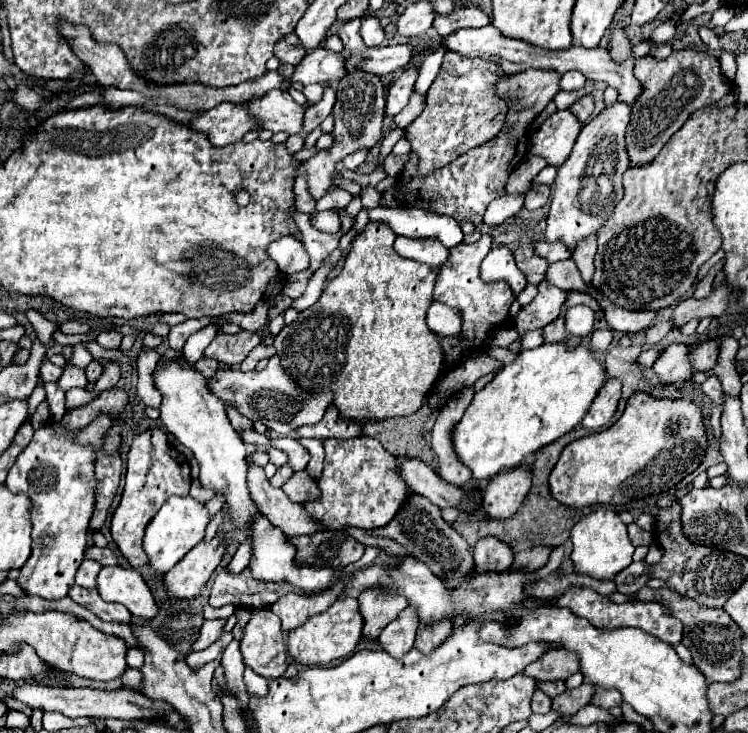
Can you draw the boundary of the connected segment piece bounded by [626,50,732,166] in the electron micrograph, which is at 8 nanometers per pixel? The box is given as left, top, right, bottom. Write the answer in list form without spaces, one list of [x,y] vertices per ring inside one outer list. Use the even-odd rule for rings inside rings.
[[[696,50],[672,52],[662,62],[656,62],[652,56],[644,56],[636,60],[634,74],[642,84],[642,96],[630,104],[630,124],[626,128],[626,152],[630,156],[630,166],[650,164],[692,112],[724,98],[732,90],[732,82],[722,76],[718,60]]]

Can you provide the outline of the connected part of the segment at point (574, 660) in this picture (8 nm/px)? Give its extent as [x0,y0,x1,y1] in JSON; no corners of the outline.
[524,648,580,682]

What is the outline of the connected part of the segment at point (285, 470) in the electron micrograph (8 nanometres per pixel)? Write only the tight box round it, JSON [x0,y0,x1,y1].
[270,466,294,488]

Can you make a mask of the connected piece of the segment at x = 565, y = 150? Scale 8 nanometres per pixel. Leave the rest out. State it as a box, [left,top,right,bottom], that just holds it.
[528,110,580,166]

